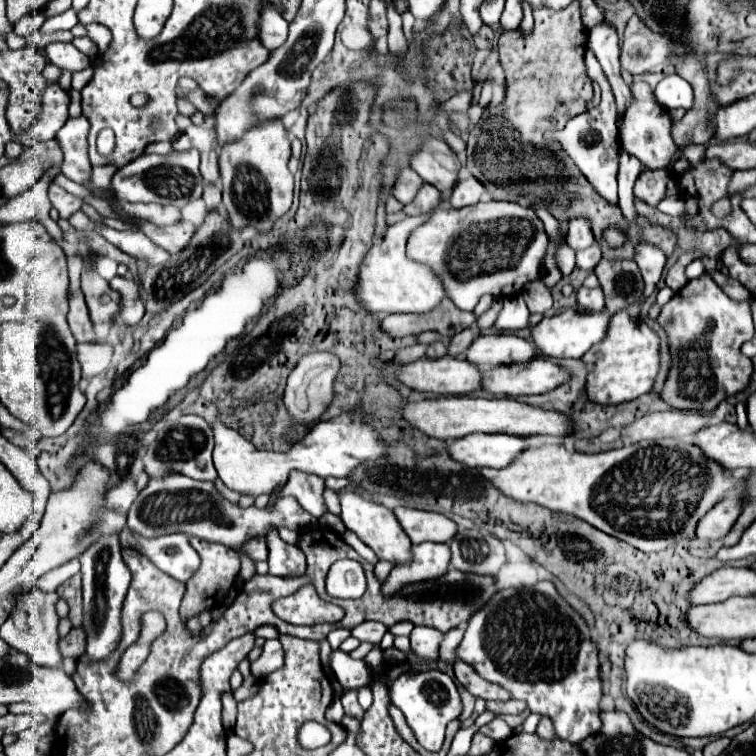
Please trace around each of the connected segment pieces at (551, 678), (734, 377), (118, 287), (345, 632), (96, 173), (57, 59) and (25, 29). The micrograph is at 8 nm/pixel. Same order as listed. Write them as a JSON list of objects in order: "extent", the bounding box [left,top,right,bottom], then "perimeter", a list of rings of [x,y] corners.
[{"extent":[457,581,599,743],"perimeter":[[[541,581],[531,589],[499,591],[481,611],[469,619],[465,637],[457,647],[457,657],[469,663],[483,679],[511,691],[513,699],[523,699],[531,711],[551,717],[559,739],[579,743],[599,731],[599,653],[589,639],[589,627],[585,621],[563,601],[551,581]]]},{"extent":[659,273,755,411],"perimeter":[[[705,273],[689,281],[661,309],[659,325],[667,331],[671,345],[671,371],[661,397],[675,409],[713,411],[719,401],[749,383],[751,361],[739,351],[755,335],[749,301],[733,301]]]},{"extent":[109,277,145,325],"perimeter":[[[115,277],[109,281],[111,289],[121,293],[121,321],[125,325],[139,325],[145,313],[143,301],[139,299],[139,289],[135,281],[125,277]]]},{"extent":[327,627,351,650],"perimeter":[[[338,627],[329,632],[327,641],[333,650],[339,649],[339,646],[345,639],[351,636],[351,631],[342,627]]]},{"extent":[91,165,117,189],"perimeter":[[[99,165],[99,167],[93,167],[93,177],[91,177],[93,187],[107,189],[115,171],[117,171],[117,169],[115,169],[115,165],[103,165],[103,167]]]},{"extent":[45,43,89,71],"perimeter":[[[49,43],[45,47],[45,55],[59,69],[81,71],[81,69],[89,67],[89,57],[83,55],[79,49],[75,49],[71,43]]]},{"extent":[13,11,45,39],"perimeter":[[[35,11],[35,13],[25,15],[21,21],[17,21],[15,27],[13,27],[13,31],[15,31],[15,35],[21,35],[21,37],[27,39],[33,31],[37,31],[43,25],[43,21],[45,21],[43,11]]]}]

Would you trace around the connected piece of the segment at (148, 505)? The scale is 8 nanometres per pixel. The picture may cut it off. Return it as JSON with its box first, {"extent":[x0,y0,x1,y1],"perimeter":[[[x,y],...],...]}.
{"extent":[127,473,317,549],"perimeter":[[[173,473],[161,479],[149,479],[147,487],[139,491],[139,497],[133,501],[127,527],[143,537],[157,537],[167,533],[187,533],[207,541],[221,543],[231,549],[239,549],[253,537],[267,535],[269,527],[289,527],[293,531],[301,531],[307,527],[317,525],[317,519],[311,513],[305,515],[277,515],[269,513],[267,509],[257,507],[239,507],[237,503],[227,501],[211,481],[195,481],[185,475]]]}

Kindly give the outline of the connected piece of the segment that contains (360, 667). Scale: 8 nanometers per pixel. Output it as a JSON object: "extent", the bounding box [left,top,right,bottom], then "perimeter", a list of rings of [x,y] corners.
{"extent":[333,655,371,691],"perimeter":[[[343,655],[347,665],[343,667],[333,667],[333,673],[337,677],[337,681],[343,685],[343,691],[353,689],[353,687],[361,687],[361,685],[369,685],[371,675],[369,675],[369,667],[365,661],[355,661],[349,655]]]}

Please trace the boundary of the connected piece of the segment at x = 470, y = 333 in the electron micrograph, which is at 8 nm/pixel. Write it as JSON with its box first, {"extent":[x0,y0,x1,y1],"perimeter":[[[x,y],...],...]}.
{"extent":[447,325,481,355],"perimeter":[[[473,325],[473,327],[469,327],[469,329],[463,329],[461,333],[457,333],[455,337],[453,337],[453,341],[451,341],[451,345],[449,345],[449,349],[447,349],[447,353],[449,355],[461,355],[463,351],[467,351],[469,349],[469,345],[471,345],[471,341],[479,335],[481,331],[479,331],[479,327],[477,325]]]}

